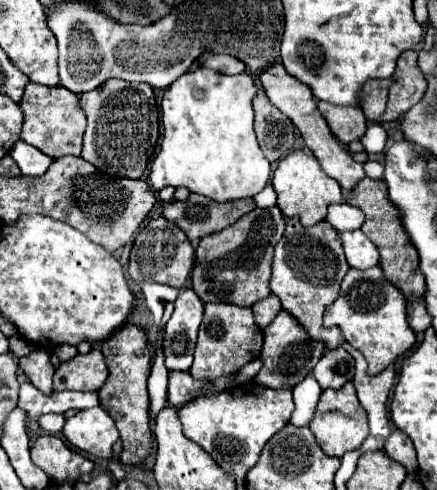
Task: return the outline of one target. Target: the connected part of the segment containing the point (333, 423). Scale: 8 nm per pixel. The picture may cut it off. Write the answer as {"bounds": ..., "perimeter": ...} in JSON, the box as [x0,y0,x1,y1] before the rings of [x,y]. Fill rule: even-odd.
{"bounds":[310,382,370,458],"perimeter":[[[346,382],[340,390],[330,388],[330,390],[322,392],[322,396],[318,400],[318,406],[316,406],[316,414],[314,414],[312,422],[310,422],[310,430],[314,432],[316,442],[320,444],[320,448],[328,456],[340,458],[342,454],[362,446],[362,442],[368,438],[370,430],[368,430],[366,410],[360,406],[352,382]]]}

